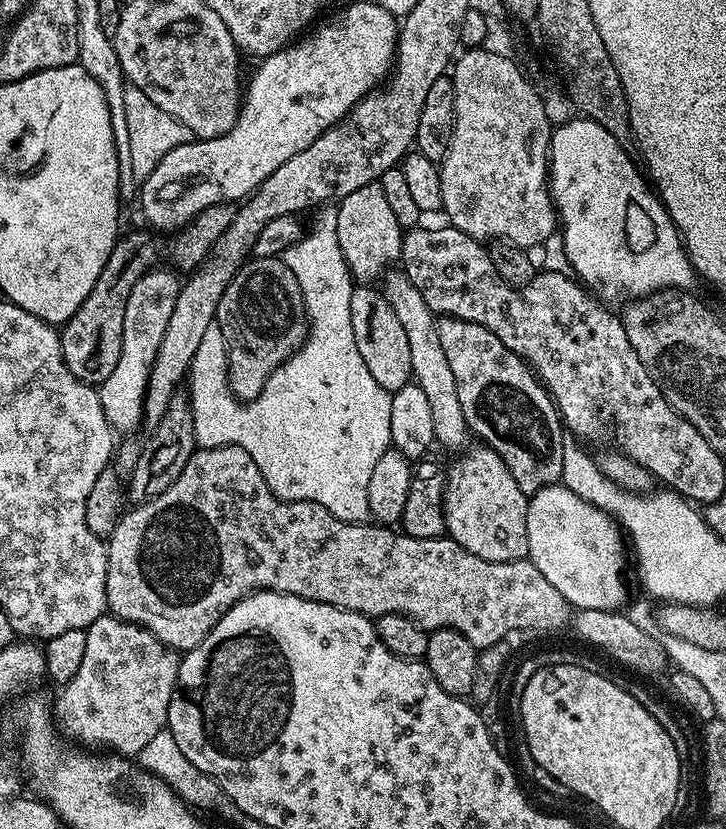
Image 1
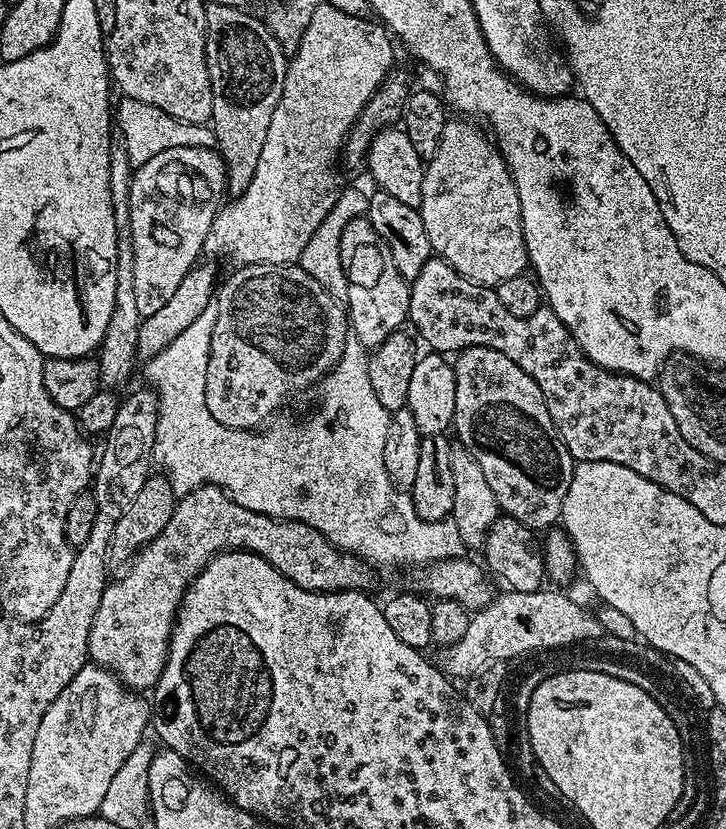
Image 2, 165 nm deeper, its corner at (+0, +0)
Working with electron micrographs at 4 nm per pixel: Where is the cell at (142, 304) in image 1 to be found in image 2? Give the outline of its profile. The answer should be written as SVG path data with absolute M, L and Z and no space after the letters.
M174 146L154 154L150 162L139 165L133 171L130 182L130 234L134 250L134 298L138 300L141 317L162 310L166 302L178 290L179 283L201 259L204 252L206 234L212 229L212 223L218 211L216 199L226 192L226 173L220 153L212 148L198 146Z

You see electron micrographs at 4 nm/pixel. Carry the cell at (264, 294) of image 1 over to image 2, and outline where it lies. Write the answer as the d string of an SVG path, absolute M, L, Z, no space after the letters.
M248 262L228 281L219 285L214 297L216 321L210 338L206 366L206 410L222 426L256 430L267 425L291 392L317 383L335 368L350 338L345 305L332 297L296 262Z

